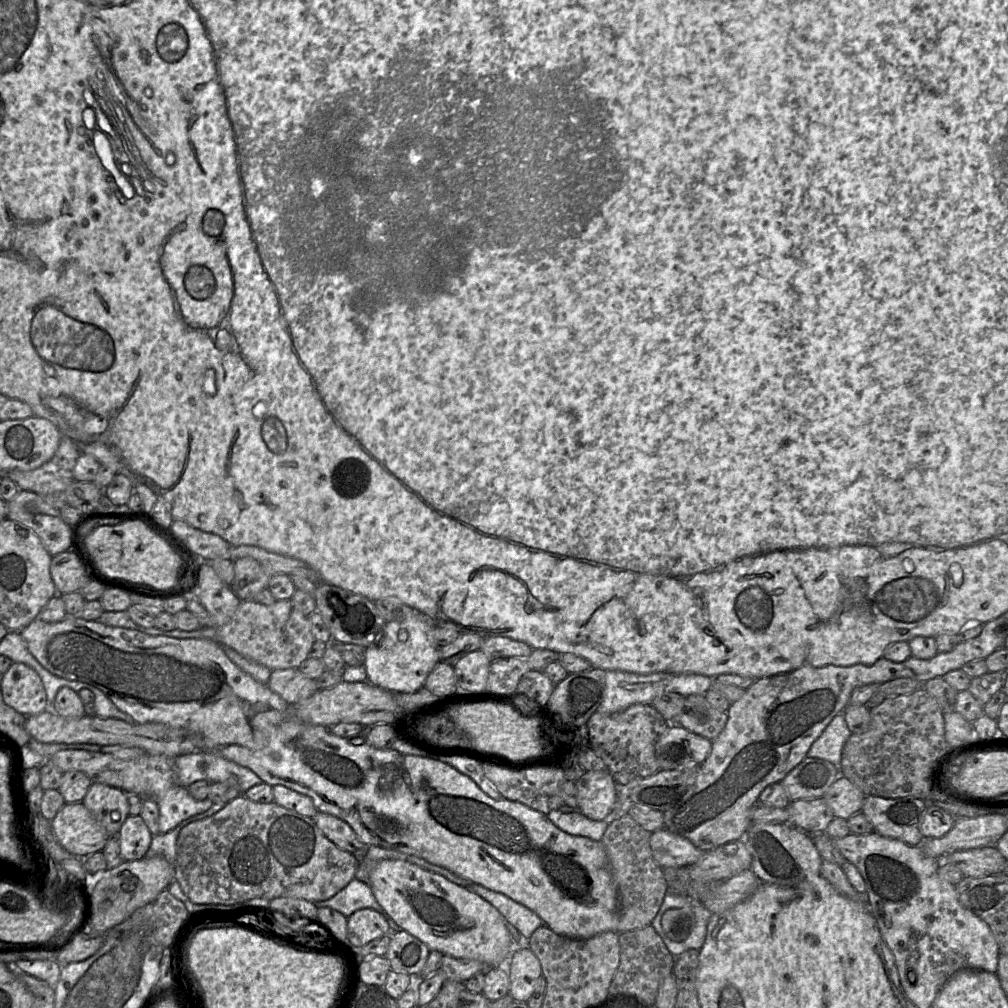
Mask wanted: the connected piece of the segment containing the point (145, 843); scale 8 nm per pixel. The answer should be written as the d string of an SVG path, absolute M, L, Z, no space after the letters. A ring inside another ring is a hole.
M129 815L117 835L124 861L140 860L145 857L153 839L140 815Z

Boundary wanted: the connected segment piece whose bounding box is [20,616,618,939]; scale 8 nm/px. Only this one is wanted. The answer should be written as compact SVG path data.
M66 616L58 622L45 622L35 618L20 631L21 637L37 661L52 674L71 681L88 683L101 690L121 711L130 715L135 723L160 722L175 729L183 729L192 736L197 751L213 753L255 772L262 782L283 785L293 791L309 796L318 811L333 815L350 825L366 846L395 849L405 854L420 857L432 864L448 869L454 874L479 885L502 893L535 912L553 932L571 939L588 939L599 933L614 931L618 925L618 900L603 845L583 836L570 835L559 829L547 814L536 811L520 802L507 799L495 800L484 793L468 776L439 760L416 755L402 754L386 748L375 748L360 735L342 738L332 734L327 727L305 724L289 715L289 706L281 696L271 691L267 684L256 681L241 670L225 654L224 647L216 640L206 638L174 638L155 636L138 630L105 625L98 620L88 621L82 617Z

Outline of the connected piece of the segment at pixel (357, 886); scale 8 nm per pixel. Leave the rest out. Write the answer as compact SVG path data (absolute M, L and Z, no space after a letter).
M356 877L330 899L314 903L318 908L330 907L335 909L347 918L357 910L364 908L374 909L387 921L392 932L399 932L402 930L379 905L370 885L358 880Z

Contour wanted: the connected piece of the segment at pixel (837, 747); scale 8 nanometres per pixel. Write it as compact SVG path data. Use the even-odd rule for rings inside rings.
M843 712L837 714L812 743L806 757L827 760L837 766L840 773L842 749L851 734Z

